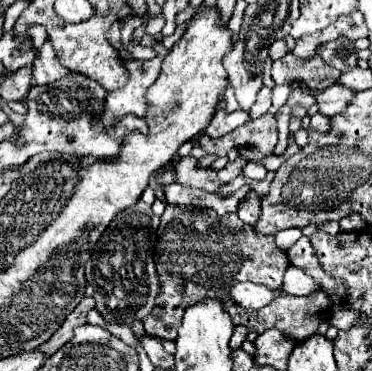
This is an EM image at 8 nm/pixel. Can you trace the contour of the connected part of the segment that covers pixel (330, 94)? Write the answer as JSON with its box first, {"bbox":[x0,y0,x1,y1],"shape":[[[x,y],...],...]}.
{"bbox":[316,84,356,116],"shape":[[[334,84],[334,86],[318,92],[316,102],[318,102],[322,114],[336,116],[336,114],[342,114],[348,108],[348,104],[352,102],[354,94],[356,94],[354,90],[342,86],[342,84]]]}

